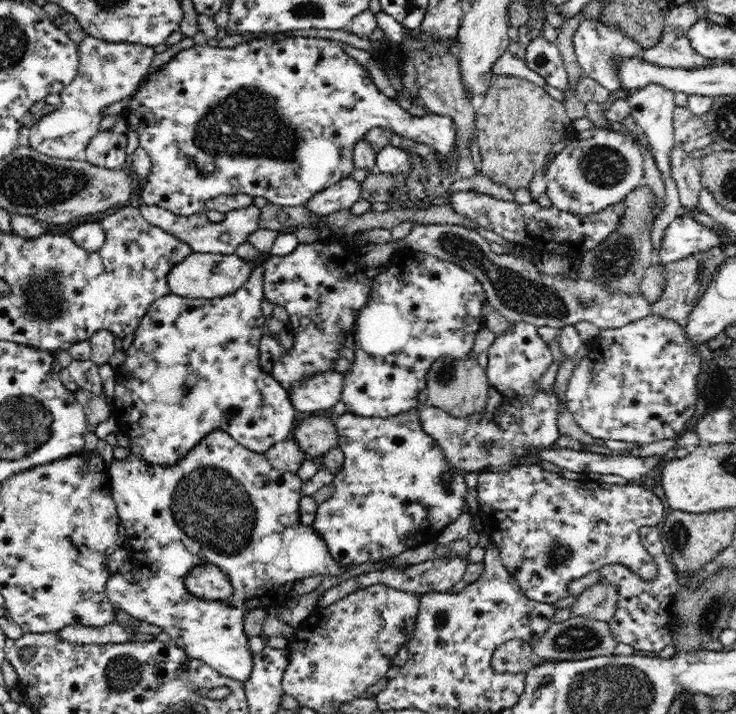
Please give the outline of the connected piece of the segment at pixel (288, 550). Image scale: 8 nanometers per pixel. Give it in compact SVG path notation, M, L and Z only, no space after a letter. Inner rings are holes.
M214 430L214 432L207 434L196 446L189 450L188 454L180 458L174 466L150 464L138 455L128 452L124 460L116 460L114 457L114 460L109 463L109 473L111 493L117 504L121 524L124 526L124 530L126 530L124 549L129 554L129 560L133 564L134 570L141 572L142 579L139 582L134 582L127 580L126 576L119 572L111 574L106 583L106 597L114 605L115 609L120 609L148 624L160 626L163 632L171 636L172 642L186 652L188 657L203 661L207 666L222 674L222 676L244 682L252 672L254 656L250 653L249 638L244 632L243 618L245 612L254 609L281 608L291 600L289 593L292 591L296 581L316 575L337 577L344 574L344 572L348 572L350 568L337 564L334 558L332 558L332 554L328 551L326 542L320 538L311 525L304 525L301 522L299 518L300 503L298 502L300 502L300 498L304 495L300 490L303 480L295 473L276 470L266 458L265 453L255 453L248 450L223 430ZM204 564L218 566L229 579L233 589L233 596L229 599L228 603L198 599L188 593L188 589L186 589L186 585L183 582L184 578L189 575L189 572L194 567L204 566Z

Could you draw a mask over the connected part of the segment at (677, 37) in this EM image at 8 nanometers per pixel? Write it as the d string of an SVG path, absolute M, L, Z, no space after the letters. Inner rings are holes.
M687 1L668 13L661 42L643 50L644 61L662 67L696 69L718 65L719 60L709 60L697 54L689 44L688 29L697 20L696 6Z

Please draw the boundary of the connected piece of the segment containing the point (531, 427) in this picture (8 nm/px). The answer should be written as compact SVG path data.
M514 322L506 332L495 336L494 342L487 351L488 364L485 373L490 390L488 391L487 405L481 413L456 418L438 407L427 404L421 406L418 420L422 423L422 429L442 447L446 460L460 472L480 473L503 470L521 461L527 461L528 450L548 448L560 436L556 425L560 400L554 389L551 391L538 389L538 380L544 376L548 366L553 364L554 358L550 353L549 346L541 340L537 328L534 324Z

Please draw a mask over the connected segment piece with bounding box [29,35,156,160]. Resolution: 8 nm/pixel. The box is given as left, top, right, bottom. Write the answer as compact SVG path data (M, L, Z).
M86 36L82 42L79 43L79 70L78 74L74 78L73 82L70 82L68 86L62 89L62 92L59 92L60 97L62 98L62 103L58 105L58 108L53 112L43 116L36 124L32 125L29 128L29 146L34 150L40 152L40 154L44 154L46 156L50 156L52 158L64 159L64 160L78 160L82 158L84 154L84 150L88 146L90 139L100 130L100 122L103 117L106 116L105 111L109 112L118 109L119 106L122 105L126 101L127 98L134 96L136 90L143 84L144 80L146 80L146 76L149 74L150 64L155 56L154 48L150 46L143 46L142 44L130 44L128 42L107 42L106 40L101 40L98 38L94 38L94 36Z

